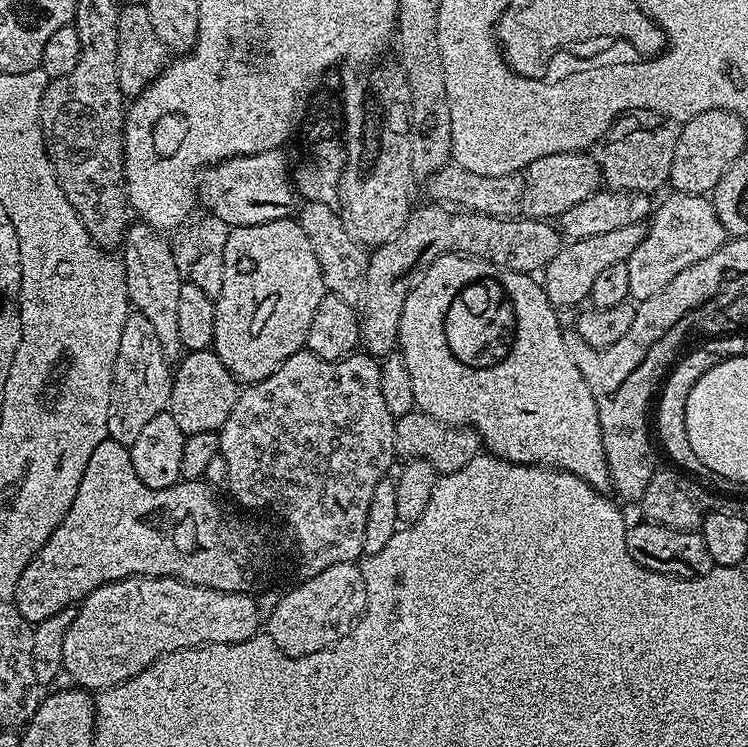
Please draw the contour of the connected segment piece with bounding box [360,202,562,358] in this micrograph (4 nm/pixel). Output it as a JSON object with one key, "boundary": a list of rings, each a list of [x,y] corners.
{"boundary":[[[431,202],[425,205],[425,208],[413,207],[400,233],[369,255],[364,275],[360,335],[363,351],[373,358],[391,356],[397,351],[402,306],[406,306],[414,281],[438,257],[449,254],[475,256],[477,260],[485,260],[511,272],[536,274],[546,267],[562,246],[557,225],[547,220],[477,216]]]}

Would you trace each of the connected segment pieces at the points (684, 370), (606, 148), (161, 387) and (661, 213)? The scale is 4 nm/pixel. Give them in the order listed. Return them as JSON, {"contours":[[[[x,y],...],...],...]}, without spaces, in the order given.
{"contours":[[[[700,347],[700,350],[694,350],[688,353],[672,370],[668,378],[665,377],[663,384],[658,392],[658,406],[654,408],[654,436],[664,447],[664,452],[669,458],[677,464],[677,469],[685,468],[688,472],[693,472],[696,476],[705,476],[709,482],[716,488],[726,490],[731,488],[732,482],[722,478],[718,474],[709,472],[706,466],[702,466],[702,462],[698,462],[698,454],[694,454],[694,450],[690,447],[690,438],[686,434],[686,398],[689,397],[690,390],[693,389],[694,383],[698,378],[713,368],[716,357],[707,347]]],[[[634,110],[625,112],[612,124],[611,128],[592,145],[590,155],[602,169],[602,180],[609,189],[617,192],[643,192],[656,194],[660,187],[668,184],[670,162],[674,162],[674,146],[678,146],[681,125],[654,110]]],[[[133,311],[122,326],[122,342],[118,342],[118,358],[112,367],[112,413],[108,415],[108,439],[132,445],[134,438],[147,426],[150,418],[165,411],[172,403],[173,369],[162,354],[154,326]]],[[[672,194],[669,197],[661,208],[659,205],[653,211],[647,221],[646,234],[642,242],[638,242],[638,250],[626,261],[630,270],[628,294],[636,302],[654,298],[654,294],[666,290],[682,270],[694,266],[694,262],[702,262],[702,258],[710,258],[714,250],[726,243],[724,227],[707,195]]]]}

